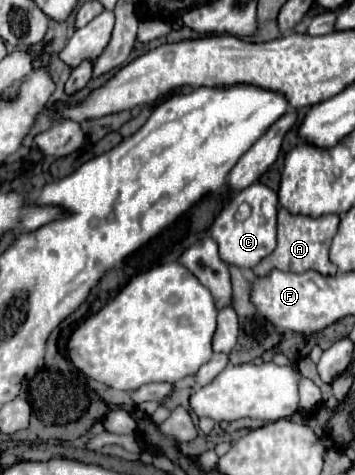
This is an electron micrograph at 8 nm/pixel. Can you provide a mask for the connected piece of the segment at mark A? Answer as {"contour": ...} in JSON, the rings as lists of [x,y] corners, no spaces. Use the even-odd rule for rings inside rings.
{"contour":[[[285,208],[279,210],[277,214],[277,248],[273,254],[263,258],[255,268],[255,276],[269,276],[271,270],[283,270],[283,272],[307,272],[307,270],[317,270],[323,276],[335,276],[337,266],[329,260],[329,246],[331,240],[337,232],[339,226],[339,216],[329,214],[329,216],[319,216],[319,218],[309,218],[309,216],[293,216]]]}

